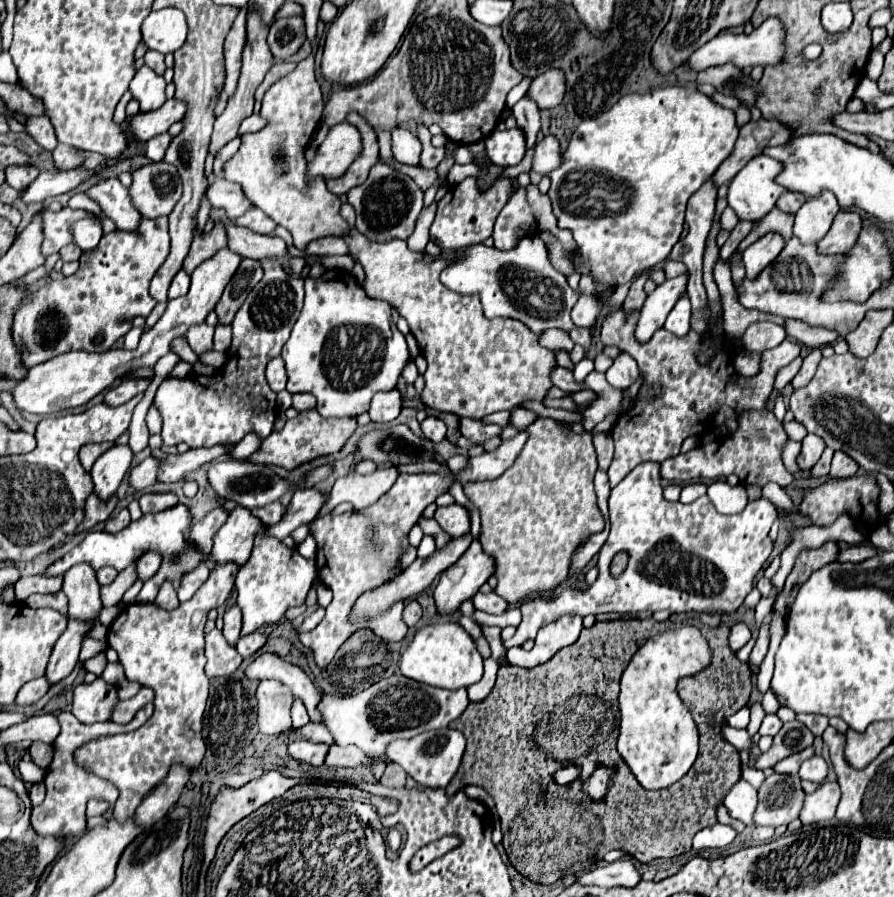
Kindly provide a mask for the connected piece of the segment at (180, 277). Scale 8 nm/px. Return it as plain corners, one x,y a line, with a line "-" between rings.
181,269
175,277
173,277
173,283
169,287
169,299
175,299
175,297
181,297
189,291
189,275

